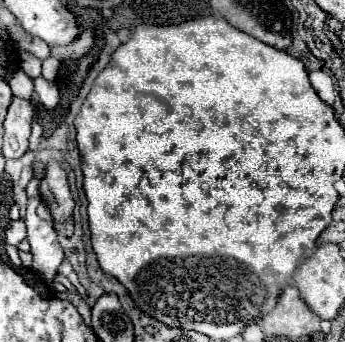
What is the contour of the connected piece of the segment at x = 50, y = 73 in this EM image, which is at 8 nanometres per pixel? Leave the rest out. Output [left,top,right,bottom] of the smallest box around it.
[42,58,60,80]

